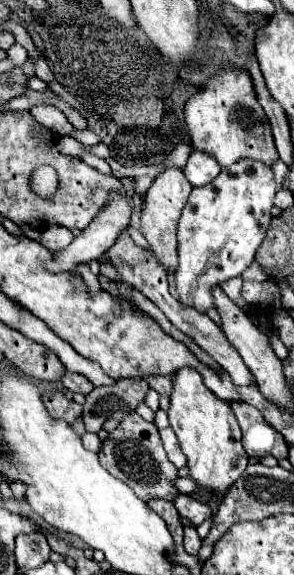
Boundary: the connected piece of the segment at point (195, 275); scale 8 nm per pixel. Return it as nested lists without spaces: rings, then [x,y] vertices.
[[[241,159],[221,169],[211,183],[193,187],[177,225],[179,267],[175,271],[175,285],[183,305],[205,313],[213,307],[211,285],[239,277],[253,263],[271,223],[275,191],[271,167],[255,159]]]

